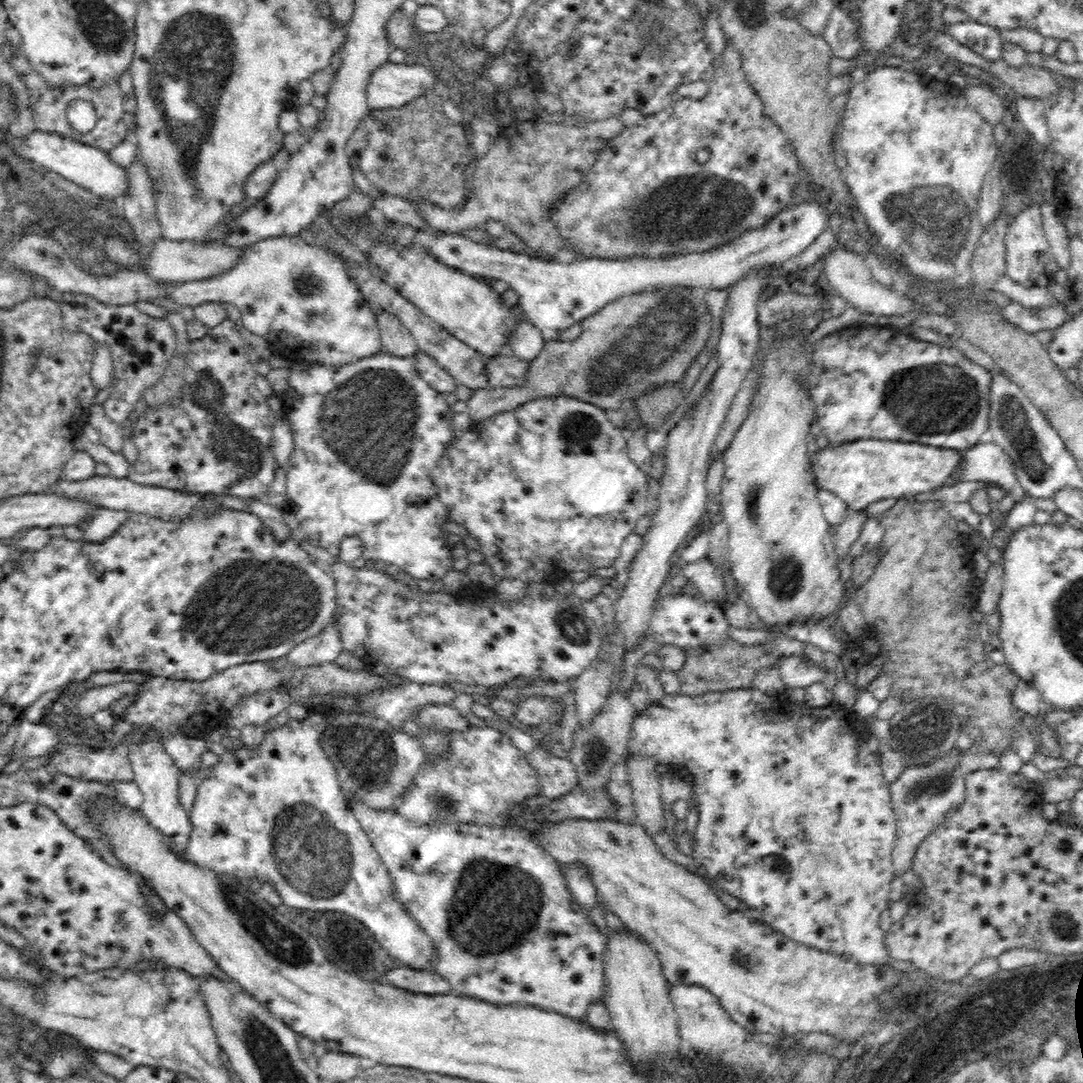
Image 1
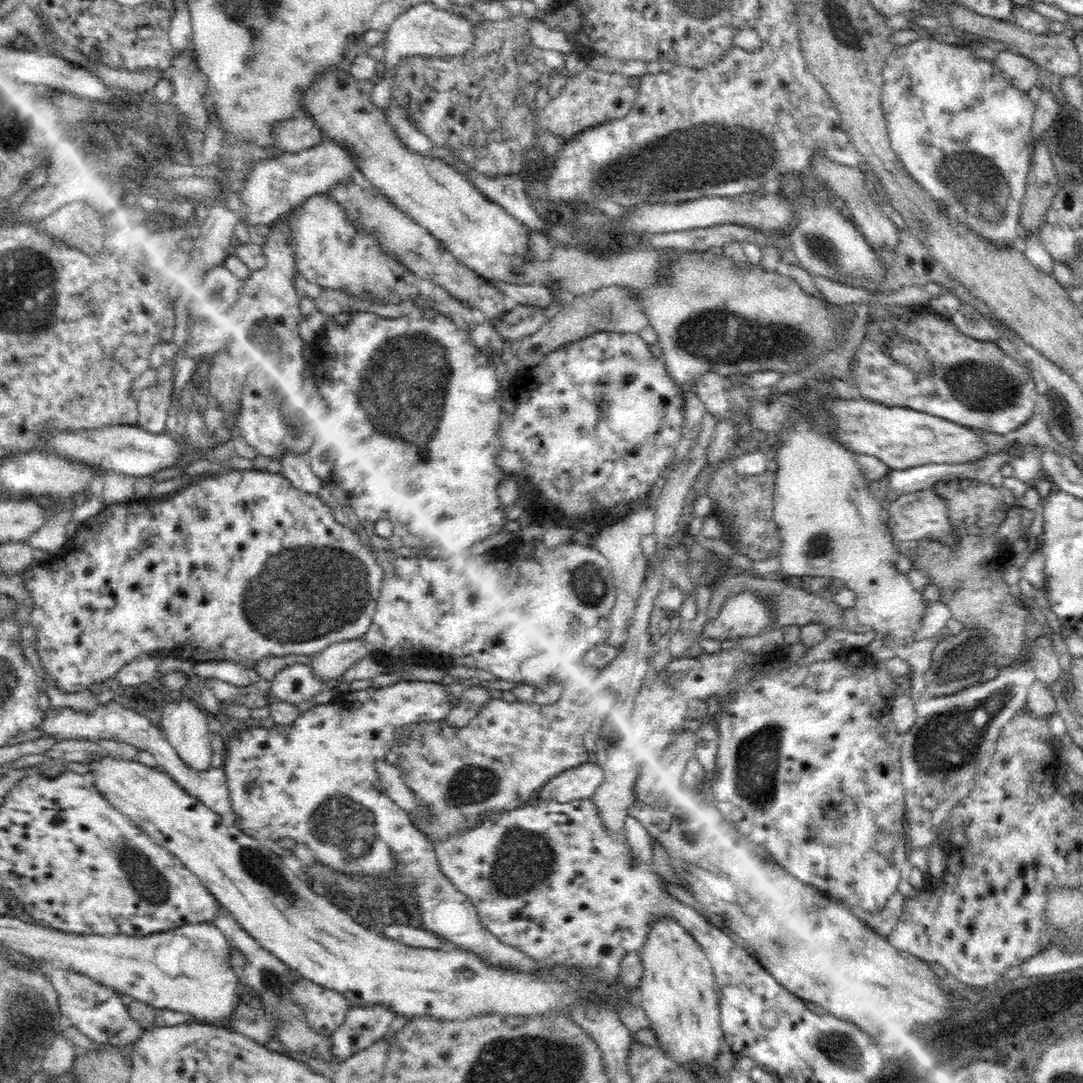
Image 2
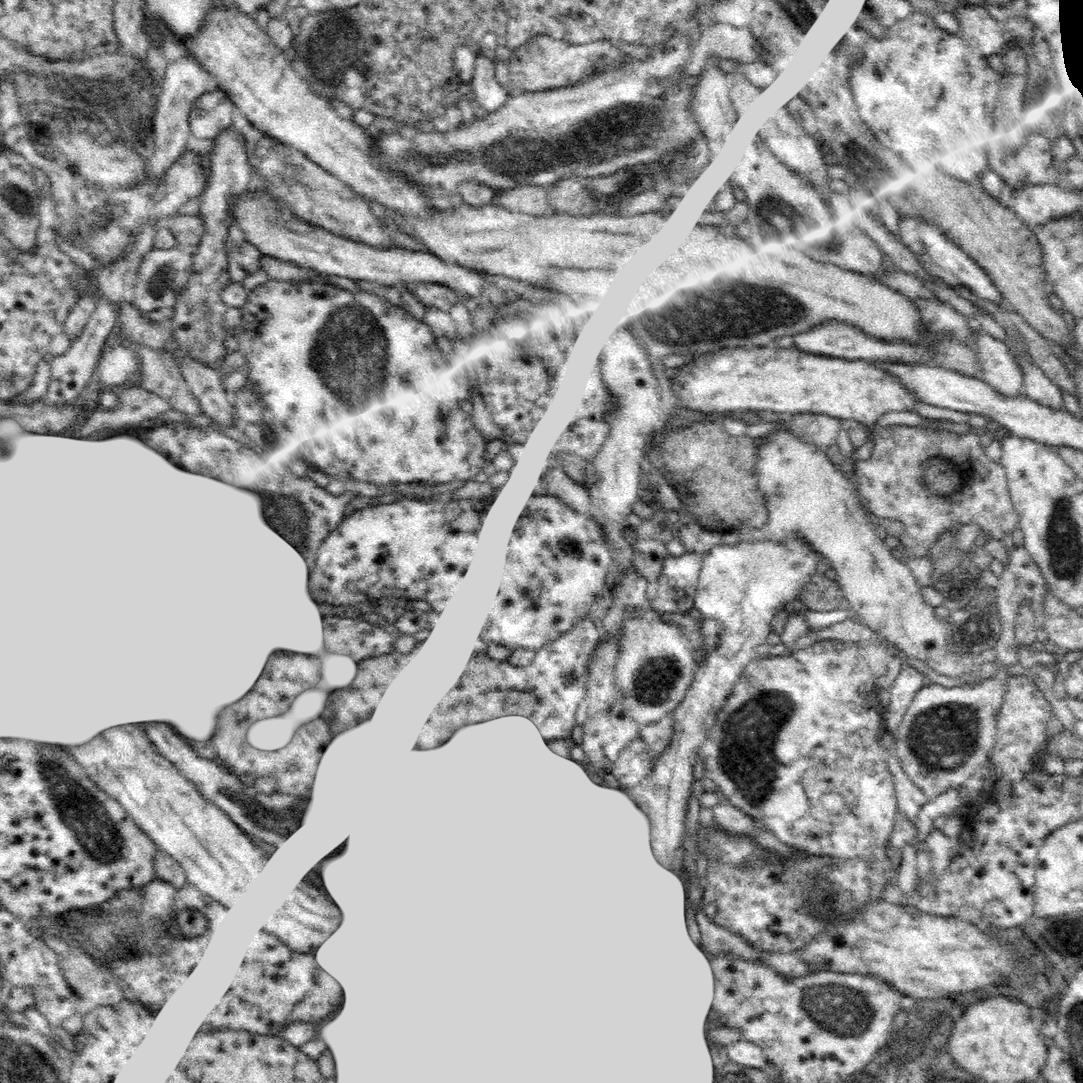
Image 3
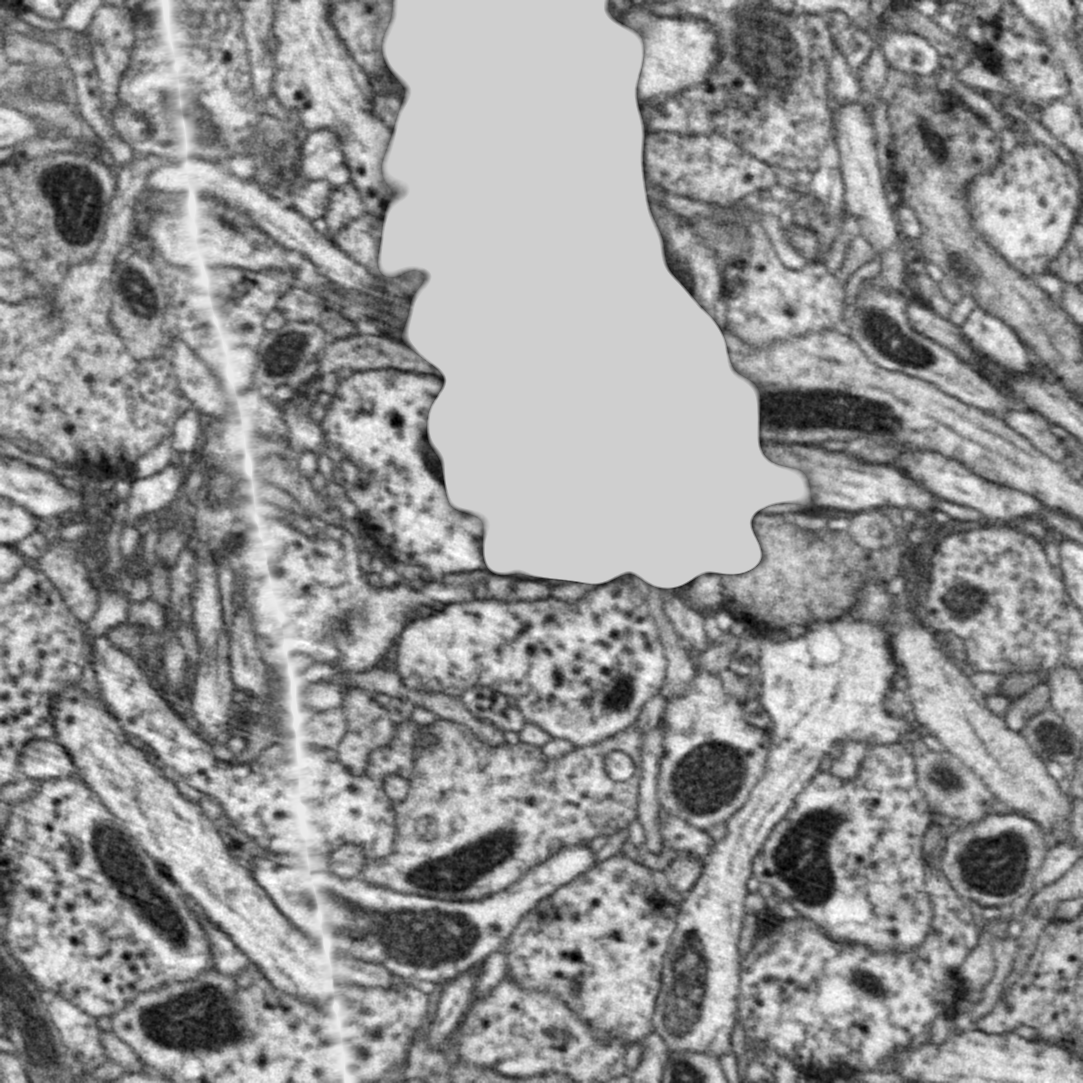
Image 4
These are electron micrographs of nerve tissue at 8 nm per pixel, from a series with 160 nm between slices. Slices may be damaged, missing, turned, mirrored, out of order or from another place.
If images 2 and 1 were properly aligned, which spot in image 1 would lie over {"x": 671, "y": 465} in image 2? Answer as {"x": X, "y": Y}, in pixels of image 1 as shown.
{"x": 630, "y": 529}

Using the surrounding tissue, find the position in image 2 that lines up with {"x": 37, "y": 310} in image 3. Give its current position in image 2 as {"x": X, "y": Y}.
{"x": 119, "y": 335}

